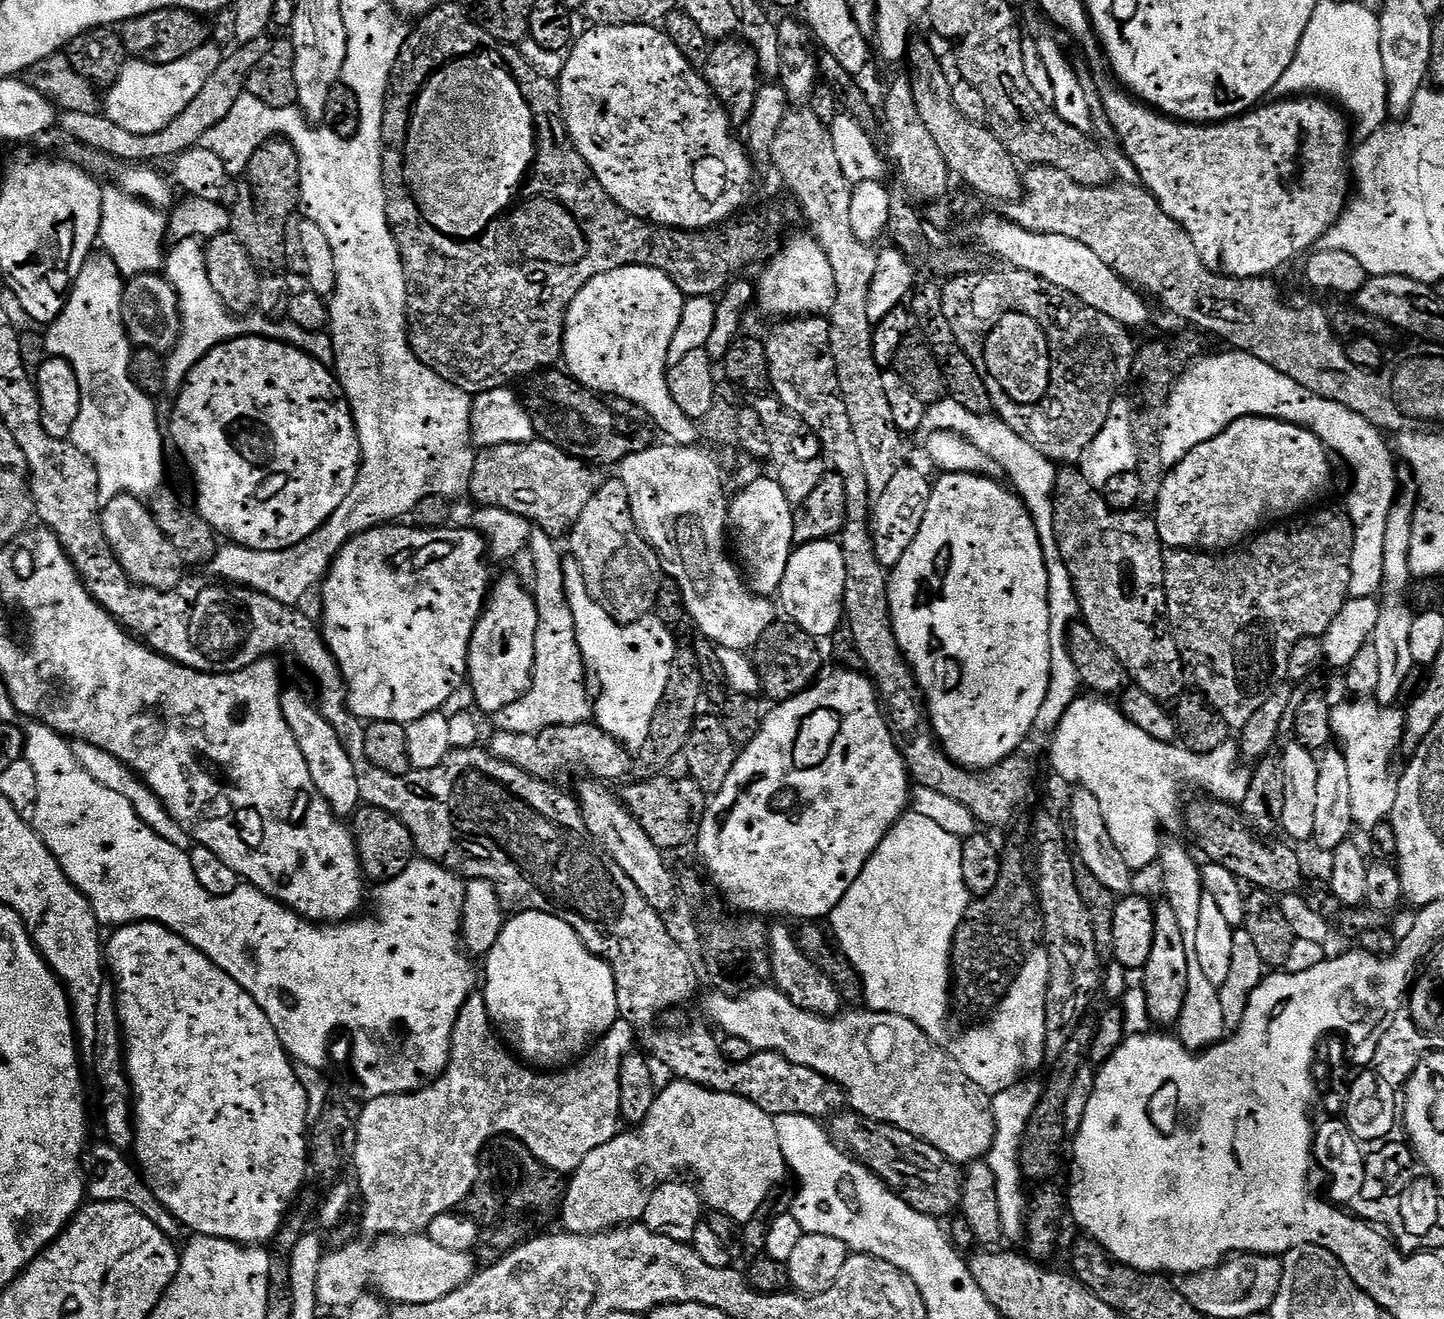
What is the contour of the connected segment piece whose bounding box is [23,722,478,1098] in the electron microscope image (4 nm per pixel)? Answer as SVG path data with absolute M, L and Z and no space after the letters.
M28 722L23 725L24 729L24 759L30 762L30 766L34 766L34 774L38 774L38 788L40 790L40 810L38 813L38 831L40 837L44 840L46 847L51 850L54 854L56 861L62 866L62 870L70 882L75 885L84 897L90 902L94 914L96 915L96 921L101 926L123 926L125 924L139 924L141 922L151 922L154 924L165 924L172 932L177 932L182 938L186 938L186 942L190 942L190 946L197 948L202 954L206 954L206 958L210 958L210 962L214 962L214 966L218 966L222 970L226 970L226 974L230 974L230 978L234 978L234 982L238 982L238 986L242 986L242 990L246 990L246 994L250 994L250 998L254 998L254 1002L258 1002L258 1006L262 1006L262 1014L266 1014L266 1018L270 1018L270 1026L274 1026L274 1030L278 1034L278 1038L282 1042L282 1046L288 1051L288 1055L292 1057L296 1064L305 1064L311 1068L318 1068L321 1070L327 1069L328 1064L328 1047L332 1044L332 1039L336 1036L336 1031L339 1028L345 1028L348 1032L353 1032L356 1035L356 1049L352 1052L352 1068L356 1071L356 1076L360 1079L360 1084L369 1093L369 1097L375 1098L377 1096L406 1096L409 1092L418 1092L421 1088L427 1088L429 1084L435 1082L439 1076L443 1076L446 1069L448 1069L448 1061L452 1059L452 1035L454 1034L454 1026L458 1022L458 1016L462 1010L465 1002L467 1002L469 996L473 995L474 988L472 983L477 983L478 976L472 973L473 961L470 959L469 953L462 947L462 925L464 923L464 885L465 881L461 877L457 876L455 872L444 867L443 864L436 864L433 860L425 860L423 858L417 858L410 862L410 866L406 870L402 870L402 874L398 874L398 878L393 880L383 881L379 885L380 888L380 916L368 916L365 920L361 918L353 918L347 922L341 922L339 924L325 924L323 926L317 926L313 921L304 919L303 916L299 916L297 912L287 908L285 904L279 904L274 898L270 898L264 892L259 892L257 888L251 886L241 886L235 888L229 896L212 896L202 886L202 882L198 882L198 874L194 874L194 866L192 865L192 857L187 852L178 850L178 846L174 846L170 842L166 842L166 838L162 838L153 830L150 825L146 822L142 822L142 818L138 818L138 814L134 810L134 806L130 806L130 802L126 802L126 798L120 797L119 794L114 794L114 790L106 790L106 786L102 786L98 782L94 782L94 778L90 778L90 774L86 774L86 770L78 762L78 758L72 753L72 744L69 743L65 737L61 736L60 733L55 732L50 726L41 724L39 722Z

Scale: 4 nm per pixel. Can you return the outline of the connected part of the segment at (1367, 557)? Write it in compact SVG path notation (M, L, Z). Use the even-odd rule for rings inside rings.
M1224 350L1217 356L1205 355L1197 359L1185 371L1184 375L1176 382L1170 398L1168 399L1168 414L1162 434L1162 462L1165 469L1171 468L1194 446L1202 446L1202 442L1210 442L1222 430L1226 430L1235 420L1241 420L1247 416L1270 416L1273 420L1284 420L1287 424L1297 424L1315 434L1323 442L1329 452L1340 456L1352 467L1352 493L1348 496L1346 511L1348 517L1352 519L1354 525L1354 550L1351 554L1351 576L1349 597L1373 597L1377 595L1383 587L1384 575L1382 574L1382 558L1384 557L1384 543L1386 542L1386 518L1392 509L1394 491L1392 492L1392 452L1388 449L1388 444L1383 440L1381 429L1376 428L1362 414L1354 414L1346 410L1338 402L1330 402L1294 382L1294 378L1286 378L1274 366L1266 366L1258 358L1254 358L1248 352L1237 352L1235 350Z

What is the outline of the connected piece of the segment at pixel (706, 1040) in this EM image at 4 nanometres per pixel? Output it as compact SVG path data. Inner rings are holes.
M696 1024L693 1028L682 1029L681 1032L641 1031L638 1040L641 1045L644 1043L649 1048L647 1051L653 1057L656 1055L673 1072L671 1075L675 1079L685 1080L715 1092L741 1096L754 1102L754 1106L758 1106L773 1118L786 1114L831 1118L845 1111L844 1090L834 1081L827 1080L822 1074L806 1066L790 1062L776 1052L756 1052L746 1062L732 1064L722 1054L720 1040L712 1037L713 1029L708 1028Z

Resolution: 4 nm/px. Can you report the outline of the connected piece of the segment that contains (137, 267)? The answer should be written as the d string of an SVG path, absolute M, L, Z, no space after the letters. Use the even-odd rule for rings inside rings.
M119 186L111 187L103 189L99 245L113 258L121 275L126 278L159 273L166 262L164 242L168 240L167 213L134 196L127 196Z

